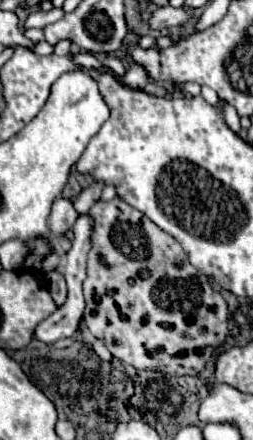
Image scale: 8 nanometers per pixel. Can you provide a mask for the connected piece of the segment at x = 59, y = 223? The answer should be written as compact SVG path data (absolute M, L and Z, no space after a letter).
M60 197L54 201L52 205L52 213L50 213L50 231L58 243L58 247L62 251L68 251L70 249L70 241L66 241L62 235L72 229L74 221L78 219L78 211L74 209L72 205L72 199L66 199L66 197Z

